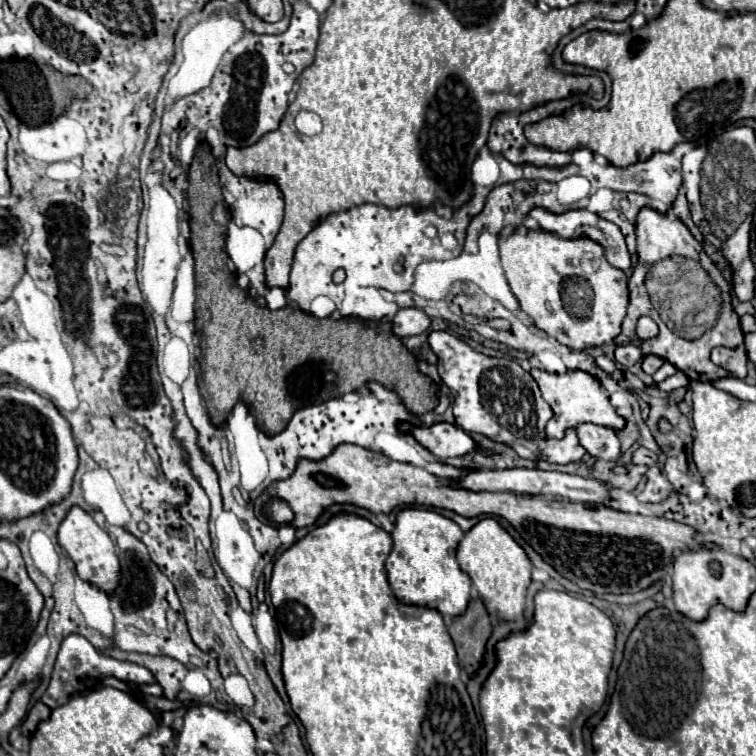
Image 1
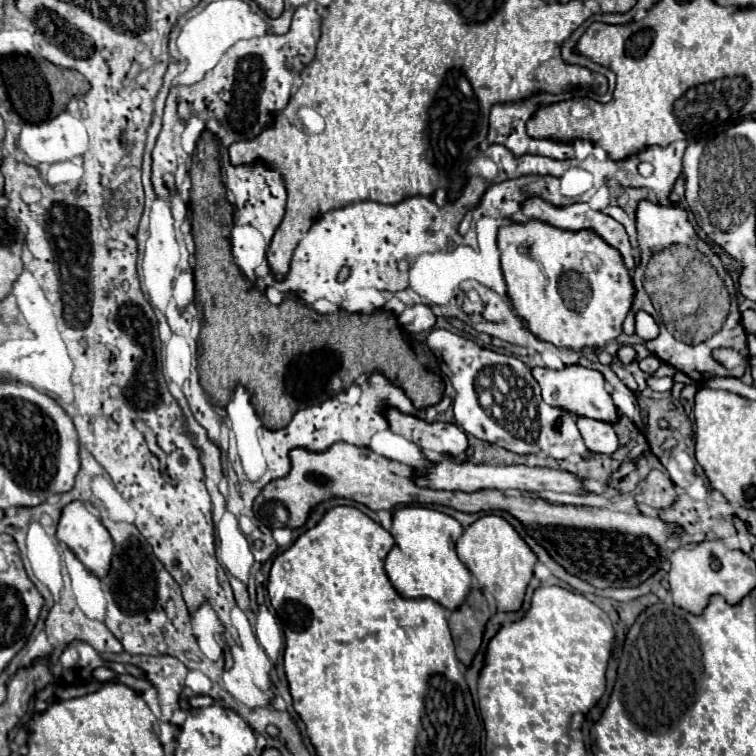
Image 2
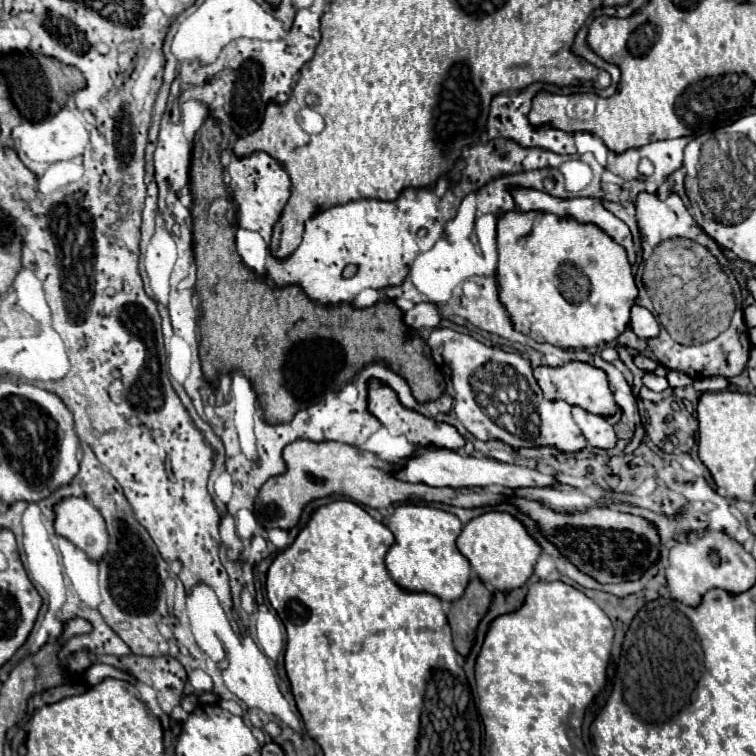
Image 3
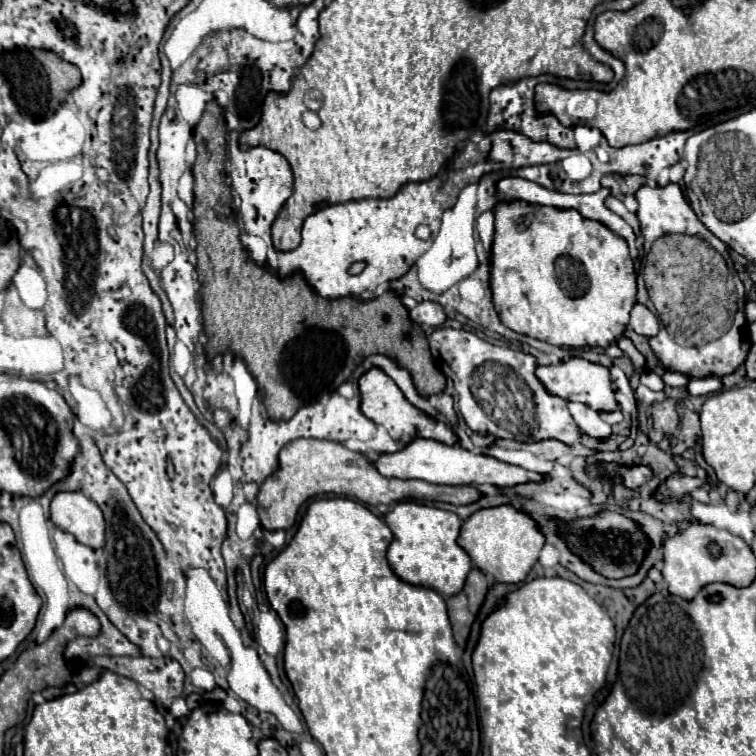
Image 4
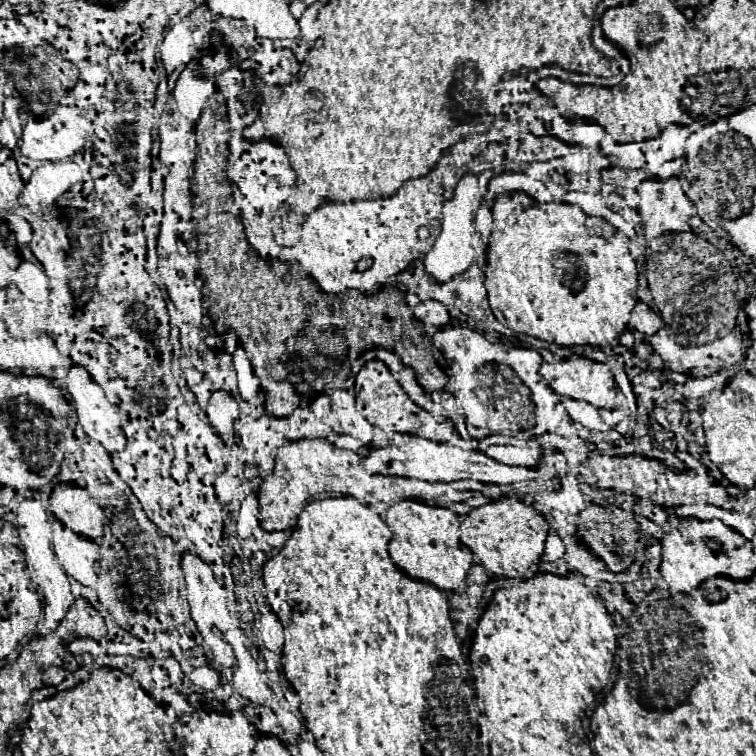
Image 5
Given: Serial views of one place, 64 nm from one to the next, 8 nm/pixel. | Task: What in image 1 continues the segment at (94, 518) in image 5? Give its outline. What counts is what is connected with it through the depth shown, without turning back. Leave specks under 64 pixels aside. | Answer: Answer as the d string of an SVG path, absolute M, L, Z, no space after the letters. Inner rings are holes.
M72 506L58 528L58 544L74 560L76 570L84 580L96 584L104 592L112 592L116 588L118 578L120 578L120 564L118 564L118 556L116 556L116 546L114 546L112 538L108 536L108 532L102 530L94 522L90 512L82 510L80 506Z

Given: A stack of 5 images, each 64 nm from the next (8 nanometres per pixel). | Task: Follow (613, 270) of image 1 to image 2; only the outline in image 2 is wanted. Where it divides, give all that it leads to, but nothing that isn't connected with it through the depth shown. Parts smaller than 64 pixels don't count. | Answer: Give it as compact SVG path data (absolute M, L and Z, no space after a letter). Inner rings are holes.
M528 220L528 222L510 222L506 226L500 226L498 230L498 250L500 250L500 262L502 262L502 274L506 280L506 288L508 288L508 302L512 306L512 310L516 312L516 316L520 316L520 320L524 322L524 326L538 338L544 342L550 342L558 348L602 348L606 346L612 338L622 334L622 322L628 316L634 296L636 296L636 288L632 284L632 278L628 274L628 268L624 266L622 254L610 246L608 242L604 242L596 232L592 230L564 230L564 228L556 228L548 222L542 220Z

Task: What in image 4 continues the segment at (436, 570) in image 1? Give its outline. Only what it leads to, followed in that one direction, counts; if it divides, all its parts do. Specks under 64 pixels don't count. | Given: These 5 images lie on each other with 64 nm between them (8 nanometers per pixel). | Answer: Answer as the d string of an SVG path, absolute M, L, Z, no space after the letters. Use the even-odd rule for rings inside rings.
M398 502L384 516L384 520L394 536L386 557L392 570L404 582L432 588L444 598L454 596L462 590L466 576L472 570L472 558L456 542L462 520L454 512L416 502Z

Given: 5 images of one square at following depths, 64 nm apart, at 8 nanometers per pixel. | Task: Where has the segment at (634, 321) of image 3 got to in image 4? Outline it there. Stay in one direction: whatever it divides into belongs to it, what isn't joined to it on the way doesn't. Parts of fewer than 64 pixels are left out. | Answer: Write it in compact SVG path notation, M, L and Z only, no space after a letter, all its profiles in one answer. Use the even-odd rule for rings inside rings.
M636 304L630 312L628 328L632 328L636 334L652 338L652 336L656 336L658 328L660 328L660 322L658 322L656 314L652 314L644 304Z

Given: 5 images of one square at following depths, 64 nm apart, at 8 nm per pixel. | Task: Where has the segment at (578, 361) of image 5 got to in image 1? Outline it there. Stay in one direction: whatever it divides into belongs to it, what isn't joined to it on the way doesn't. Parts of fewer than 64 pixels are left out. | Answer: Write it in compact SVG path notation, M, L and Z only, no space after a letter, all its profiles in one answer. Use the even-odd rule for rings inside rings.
M530 370L530 374L534 376L534 380L540 386L542 398L552 406L554 410L554 418L548 422L546 426L546 434L552 438L562 438L564 430L568 428L576 428L582 422L594 422L594 424L602 424L602 426L610 426L614 430L624 426L624 418L616 414L614 406L610 404L610 398L604 394L600 382L596 376L584 372L584 370L568 370L566 374L550 374L546 370Z

